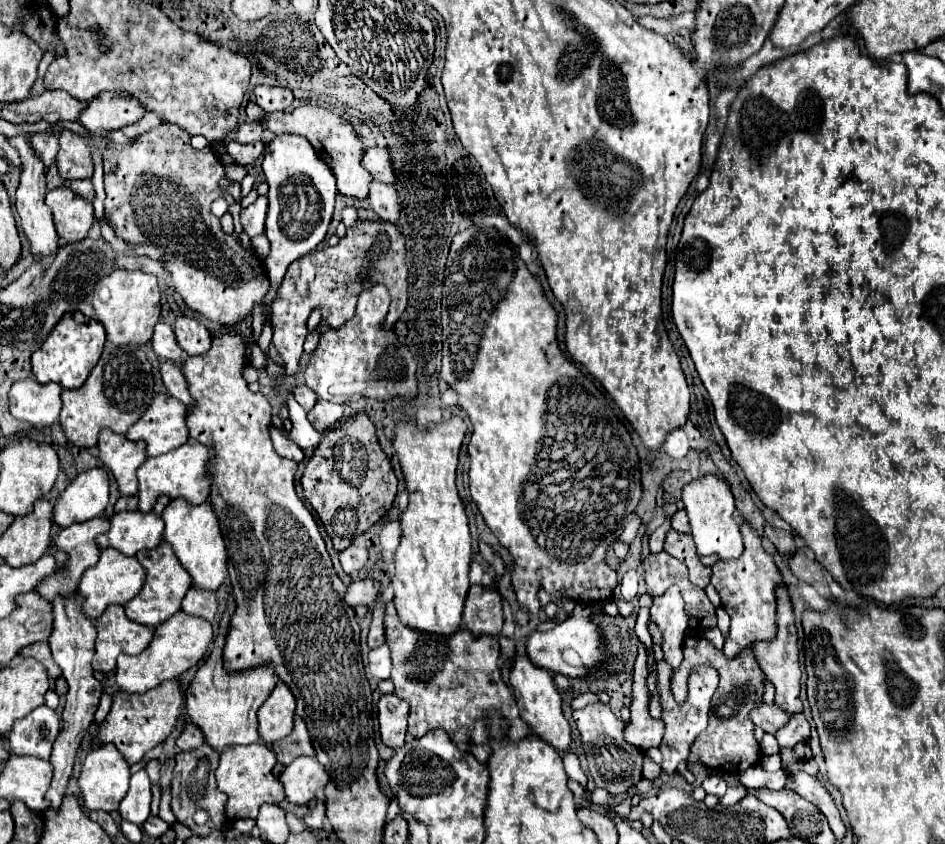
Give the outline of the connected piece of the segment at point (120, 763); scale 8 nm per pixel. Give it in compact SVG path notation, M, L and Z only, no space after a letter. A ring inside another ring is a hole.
M106 743L94 751L88 753L88 757L84 759L80 777L78 777L78 787L82 789L82 799L86 809L100 809L106 813L118 811L120 801L126 797L128 787L130 787L130 765L126 763L126 759L120 755L120 751L112 745Z

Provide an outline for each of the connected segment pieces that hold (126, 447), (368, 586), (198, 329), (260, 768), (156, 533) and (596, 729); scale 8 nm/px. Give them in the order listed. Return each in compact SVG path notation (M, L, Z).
M100 431L98 437L98 457L100 461L112 471L112 475L118 481L118 489L122 495L136 495L138 493L138 479L136 479L136 469L146 461L146 443L140 441L130 441L124 435L118 435L114 431Z
M354 579L352 585L348 587L348 593L344 601L350 607L356 605L372 605L380 595L380 583L374 579Z
M178 317L174 323L174 333L178 337L178 345L190 355L204 355L210 349L212 343L212 335L210 331L198 323L196 319L190 317Z
M262 743L236 745L236 747L228 747L220 753L220 765L216 769L216 781L218 781L218 789L228 795L226 815L230 817L230 821L244 819L244 817L256 819L260 805L264 805L264 803L280 805L286 799L282 783L272 773L274 765L276 765L274 751Z
M160 495L150 513L122 511L110 519L110 531L98 537L100 547L114 547L124 555L136 555L142 549L158 547L164 535L162 511L170 503L168 495Z
M596 701L592 705L576 709L572 713L572 717L578 725L578 731L582 737L582 747L584 747L586 759L588 759L588 767L590 767L590 775L592 775L596 787L602 787L602 789L618 795L642 779L644 751L640 751L634 745L624 741L624 723L610 711L608 705Z

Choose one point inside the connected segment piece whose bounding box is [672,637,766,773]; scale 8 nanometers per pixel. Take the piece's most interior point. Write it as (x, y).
(728, 743)

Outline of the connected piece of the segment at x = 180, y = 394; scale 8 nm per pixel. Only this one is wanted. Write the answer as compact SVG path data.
M164 363L164 365L160 365L160 373L162 373L162 381L164 381L168 393L172 397L176 397L178 401L182 401L186 407L192 407L192 395L188 391L188 383L186 383L180 367L174 363Z

